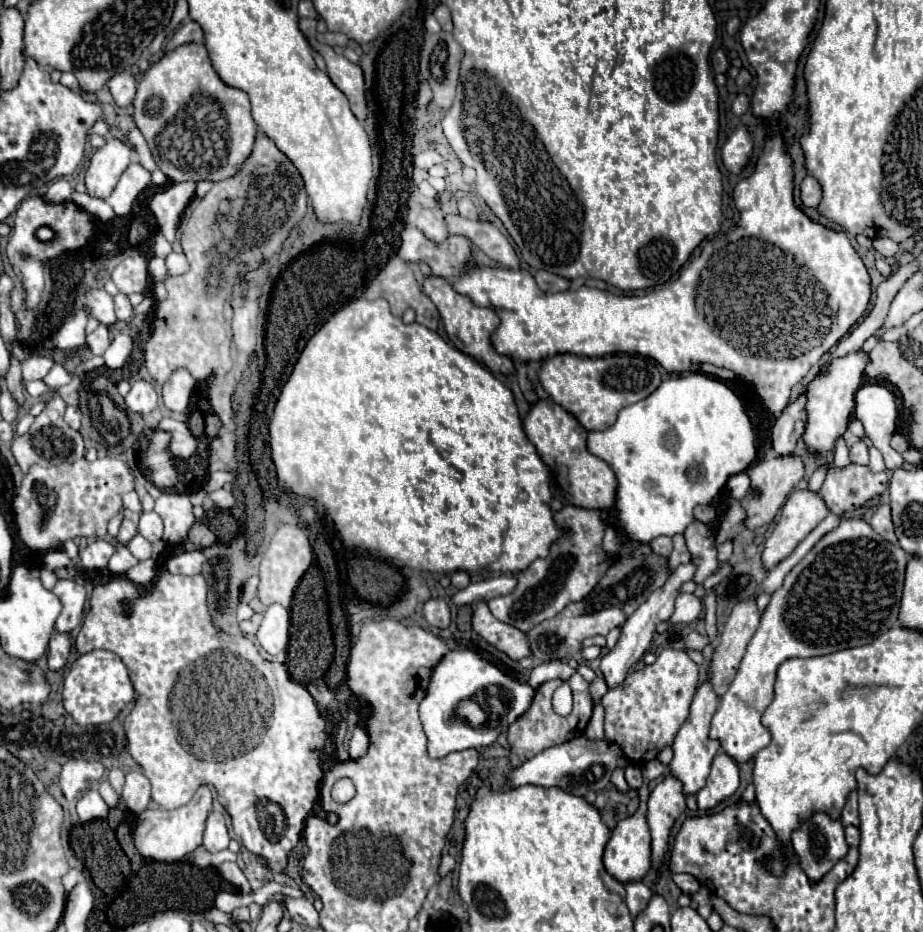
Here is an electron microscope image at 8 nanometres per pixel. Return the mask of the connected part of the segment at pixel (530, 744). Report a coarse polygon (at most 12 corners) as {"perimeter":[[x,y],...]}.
{"perimeter":[[569,679],[573,711],[551,707],[563,681],[543,683],[507,739],[513,767],[583,735],[593,711],[587,681]]}

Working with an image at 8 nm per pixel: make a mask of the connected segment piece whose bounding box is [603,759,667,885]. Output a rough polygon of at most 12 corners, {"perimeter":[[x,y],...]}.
{"perimeter":[[658,759],[642,771],[639,811],[617,823],[605,847],[605,869],[619,883],[651,869],[648,785],[667,768]]}

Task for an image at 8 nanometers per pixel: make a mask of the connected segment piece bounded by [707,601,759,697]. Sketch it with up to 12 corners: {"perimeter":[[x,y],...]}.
{"perimeter":[[751,601],[733,607],[707,667],[723,697],[759,627]]}

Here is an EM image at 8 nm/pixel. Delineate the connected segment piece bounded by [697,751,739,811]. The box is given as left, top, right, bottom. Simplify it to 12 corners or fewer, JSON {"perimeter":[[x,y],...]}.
{"perimeter":[[721,751],[697,793],[709,811],[739,789],[739,767]]}

